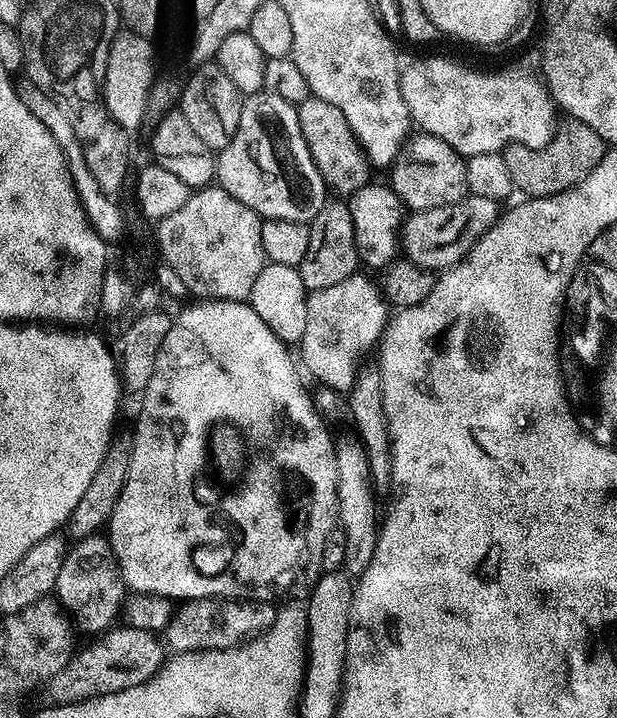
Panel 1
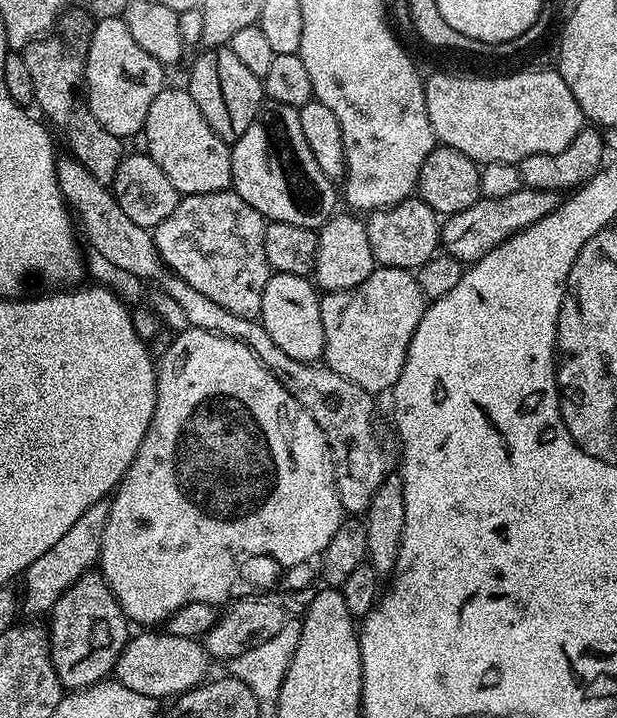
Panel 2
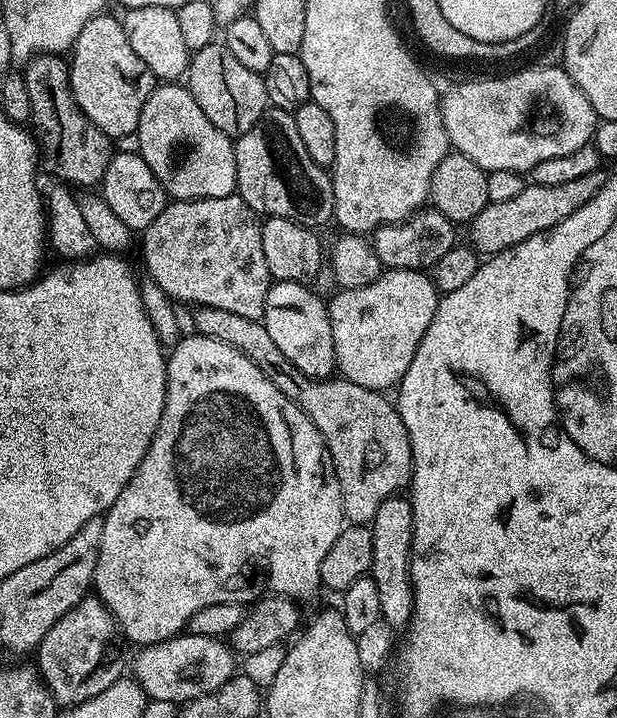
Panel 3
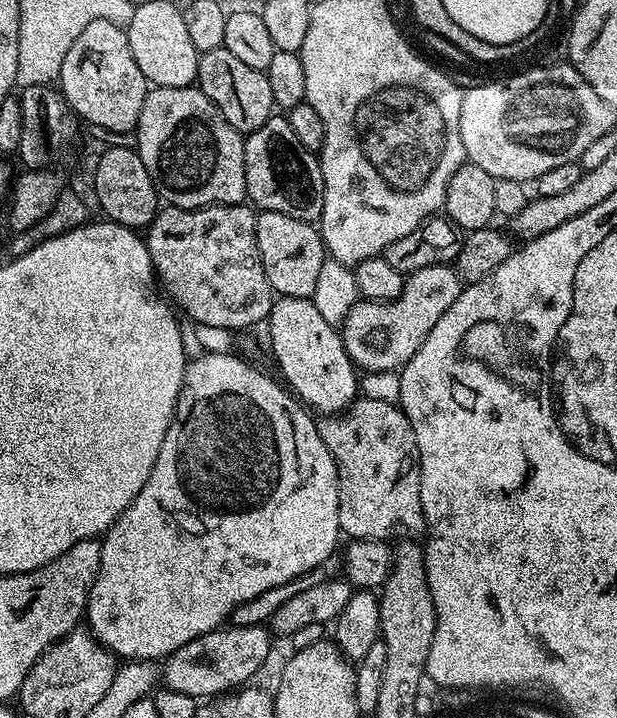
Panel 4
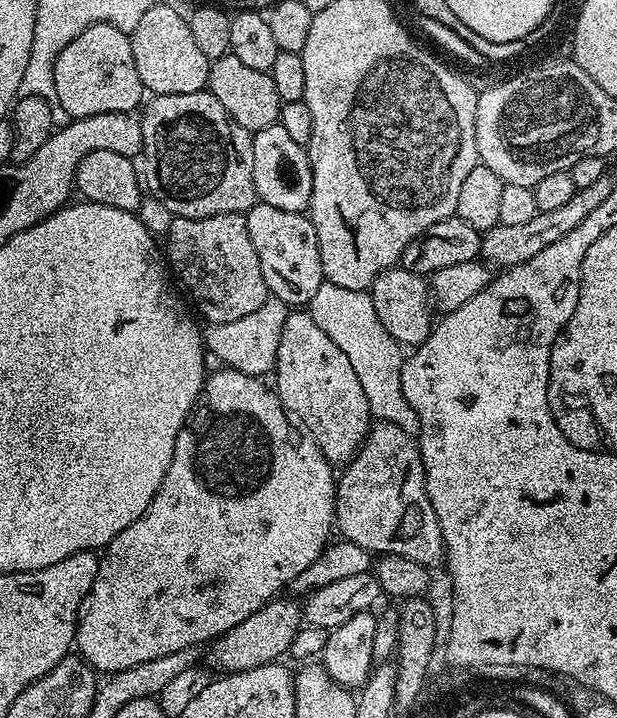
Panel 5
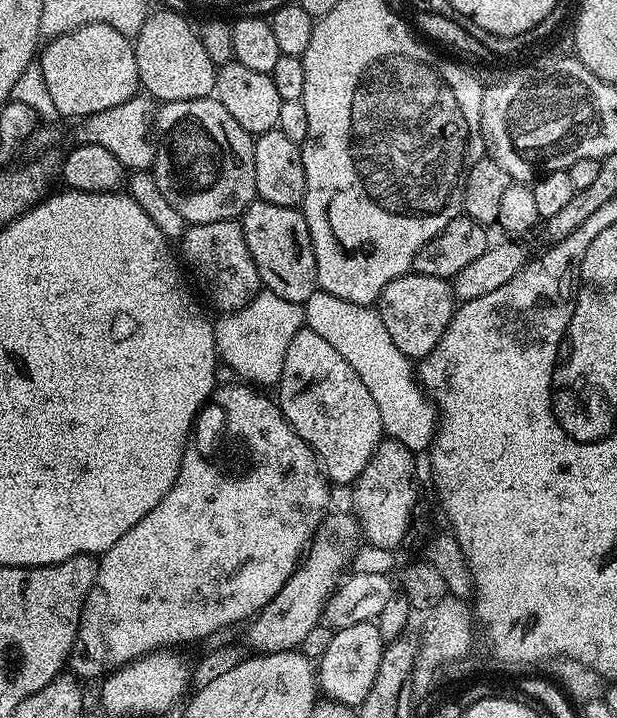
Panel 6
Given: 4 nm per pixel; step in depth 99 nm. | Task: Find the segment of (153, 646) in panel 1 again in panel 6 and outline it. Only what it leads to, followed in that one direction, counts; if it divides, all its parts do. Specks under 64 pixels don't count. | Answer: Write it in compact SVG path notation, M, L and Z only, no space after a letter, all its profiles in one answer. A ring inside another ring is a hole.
M332 510L325 515L286 586L282 586L282 590L278 590L271 602L247 625L247 643L256 647L253 649L257 653L291 652L301 647L300 643L315 630L316 623L321 623L328 599L336 593L342 577L349 571L361 536L360 521L351 511Z

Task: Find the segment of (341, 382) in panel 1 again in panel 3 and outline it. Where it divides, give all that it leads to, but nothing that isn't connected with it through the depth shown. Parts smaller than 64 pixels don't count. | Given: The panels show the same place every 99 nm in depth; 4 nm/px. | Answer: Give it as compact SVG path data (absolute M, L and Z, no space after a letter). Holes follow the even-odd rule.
M389 268L366 286L340 288L337 293L327 305L339 375L375 392L395 389L410 370L418 342L434 318L440 289L427 271Z

